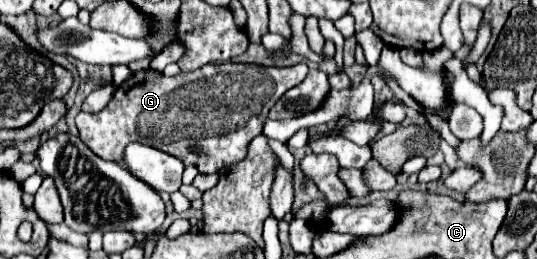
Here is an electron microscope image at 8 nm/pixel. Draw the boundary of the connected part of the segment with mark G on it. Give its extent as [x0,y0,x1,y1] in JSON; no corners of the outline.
[76,64,308,174]

